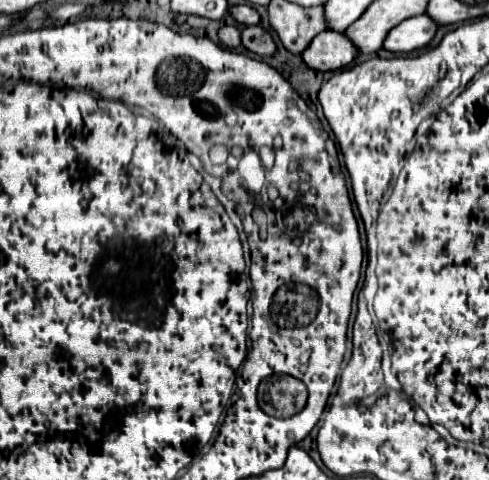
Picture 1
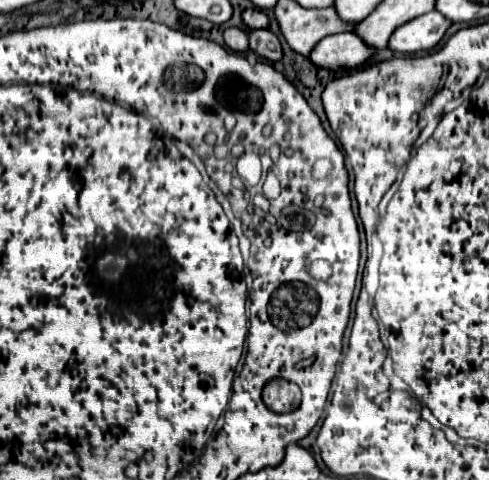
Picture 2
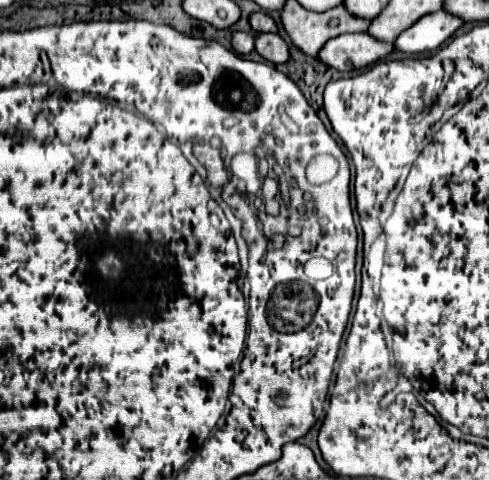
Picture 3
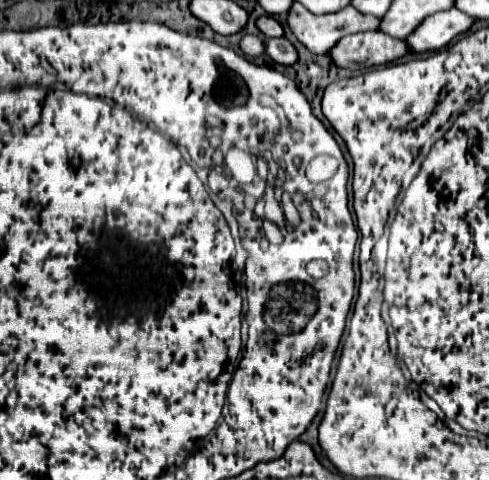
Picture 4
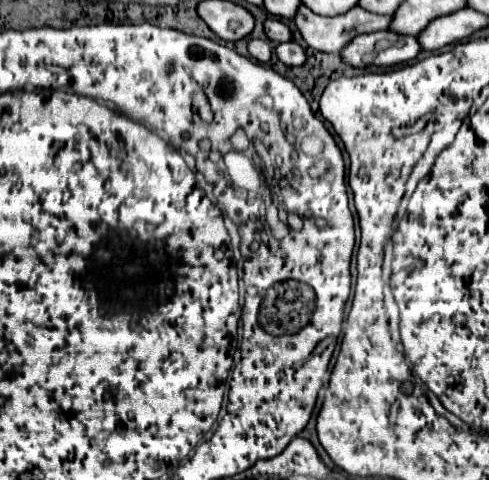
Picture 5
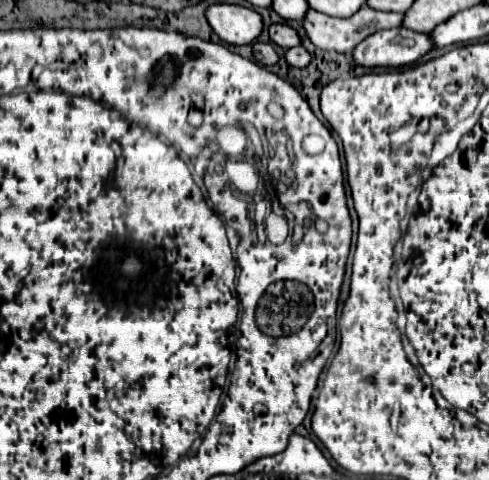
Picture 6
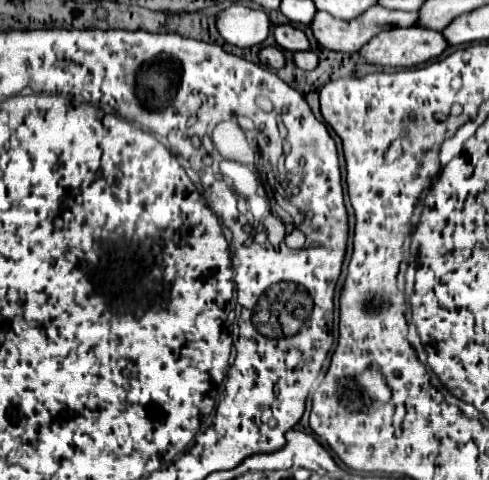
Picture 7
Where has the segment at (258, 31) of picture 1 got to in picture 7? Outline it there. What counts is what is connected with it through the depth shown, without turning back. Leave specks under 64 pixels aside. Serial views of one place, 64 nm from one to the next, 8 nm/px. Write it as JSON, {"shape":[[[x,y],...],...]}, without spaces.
{"shape":[[[310,50],[294,52],[292,56],[294,56],[296,66],[298,66],[298,68],[302,68],[302,70],[314,70],[314,68],[316,68],[316,64],[318,64],[318,56],[316,56],[314,52],[310,52]]]}

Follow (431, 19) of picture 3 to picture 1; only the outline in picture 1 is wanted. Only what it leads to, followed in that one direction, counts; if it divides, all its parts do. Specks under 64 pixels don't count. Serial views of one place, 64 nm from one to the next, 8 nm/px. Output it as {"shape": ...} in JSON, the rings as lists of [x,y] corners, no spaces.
{"shape":[[[414,16],[400,22],[384,40],[384,48],[390,52],[414,52],[424,48],[436,34],[436,24],[426,16]]]}

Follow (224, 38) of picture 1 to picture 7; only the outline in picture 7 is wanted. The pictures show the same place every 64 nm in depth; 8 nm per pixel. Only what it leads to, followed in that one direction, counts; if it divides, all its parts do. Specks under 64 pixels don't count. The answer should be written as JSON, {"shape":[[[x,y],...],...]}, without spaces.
{"shape":[[[262,46],[258,52],[260,64],[270,70],[280,70],[284,66],[284,54],[276,46]]]}

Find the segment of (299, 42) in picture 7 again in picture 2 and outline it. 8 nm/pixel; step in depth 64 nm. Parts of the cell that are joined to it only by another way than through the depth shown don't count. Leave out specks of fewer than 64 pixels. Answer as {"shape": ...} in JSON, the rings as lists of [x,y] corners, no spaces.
{"shape":[[[246,8],[242,12],[242,22],[248,28],[266,28],[268,26],[268,16],[264,12],[260,12],[258,8]]]}

